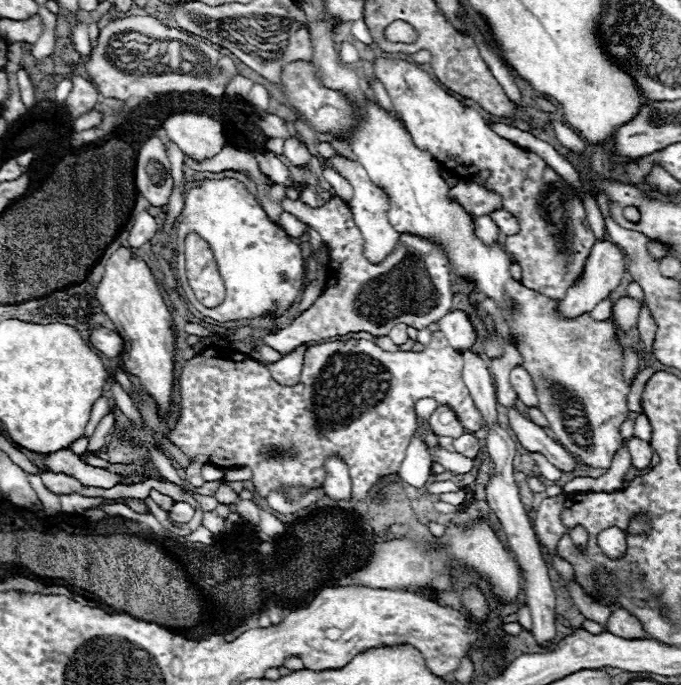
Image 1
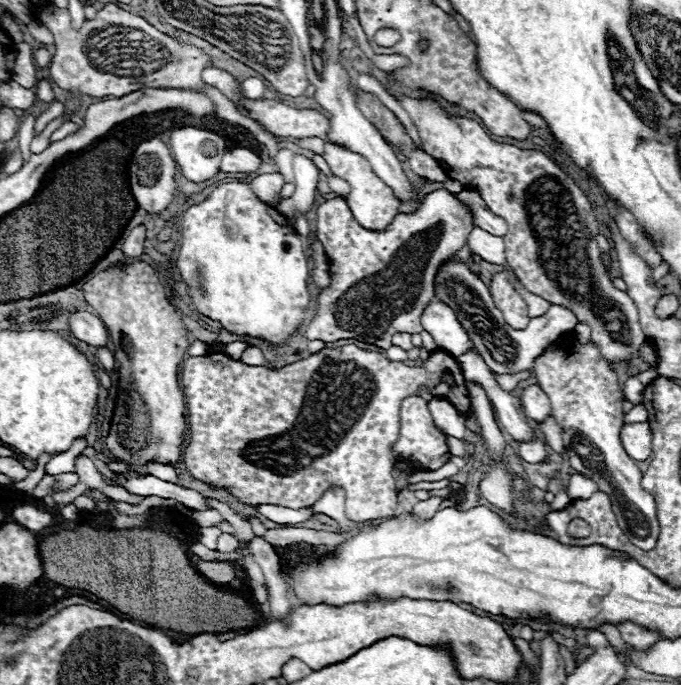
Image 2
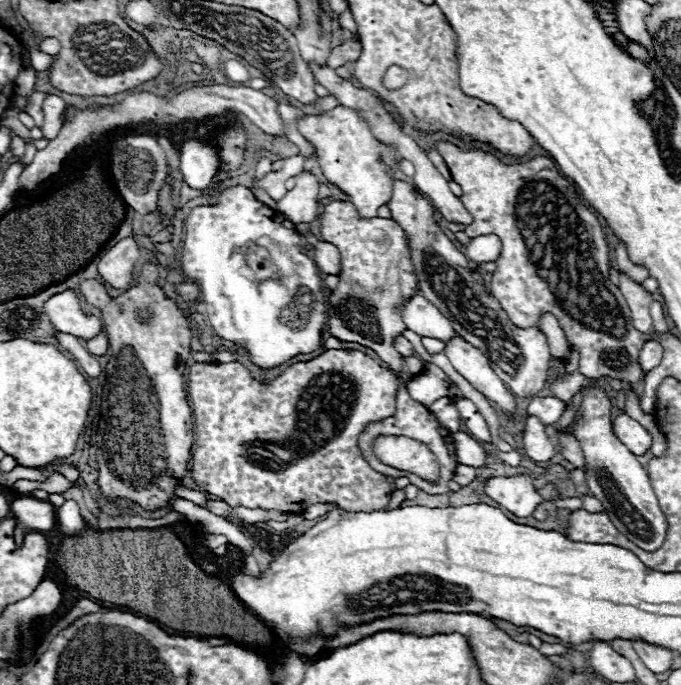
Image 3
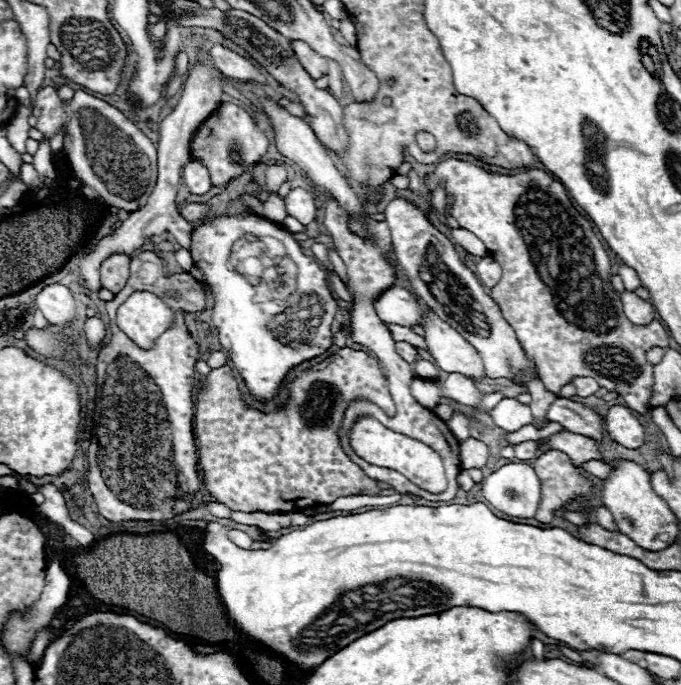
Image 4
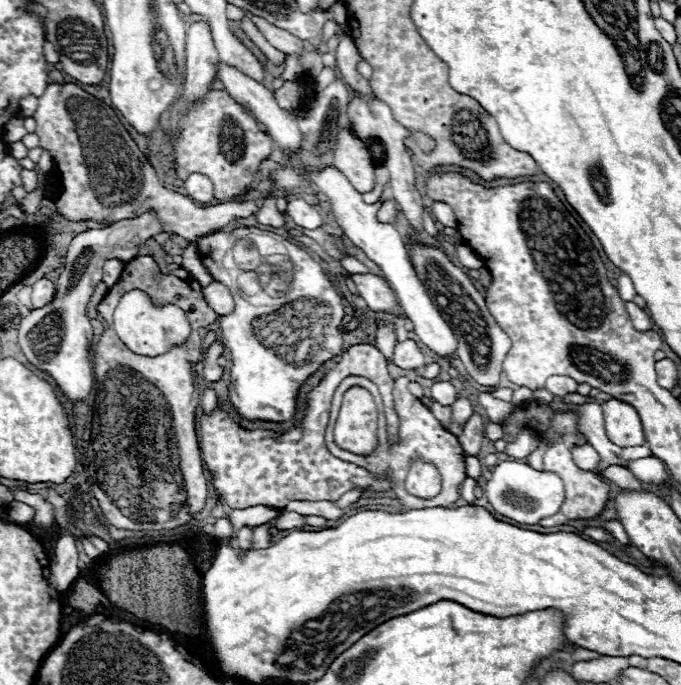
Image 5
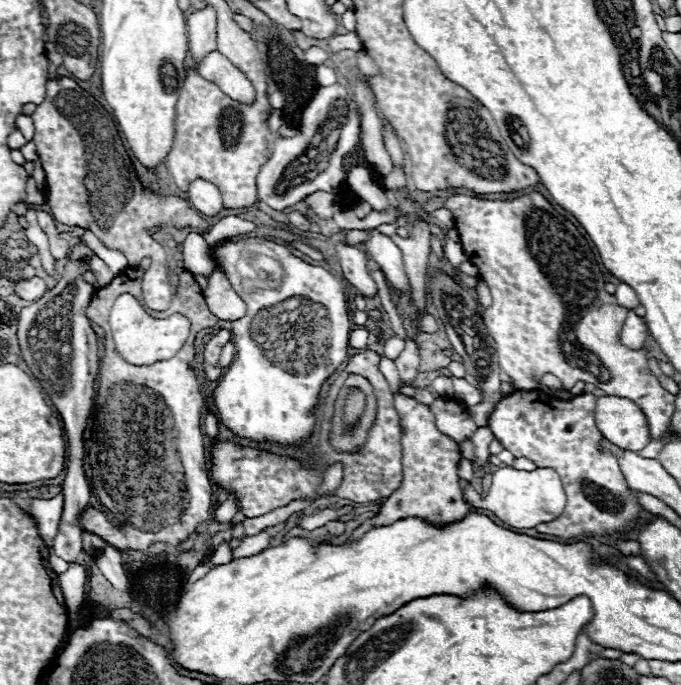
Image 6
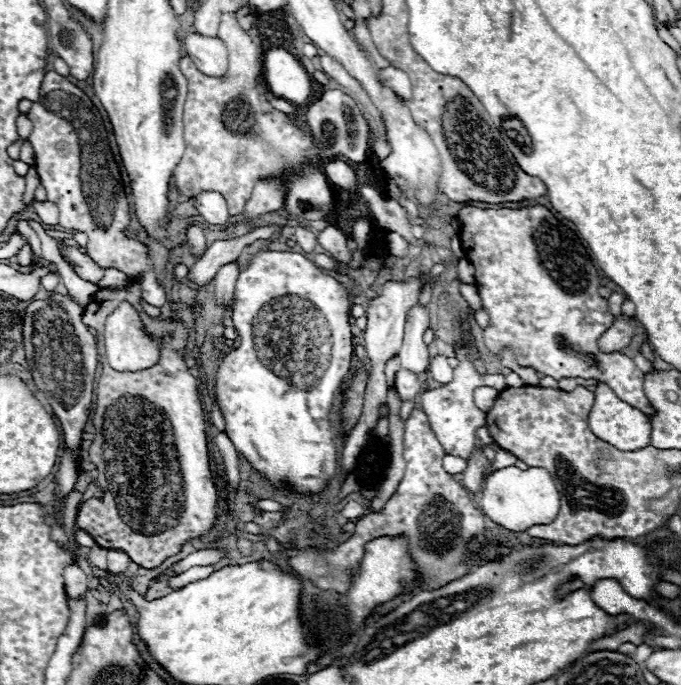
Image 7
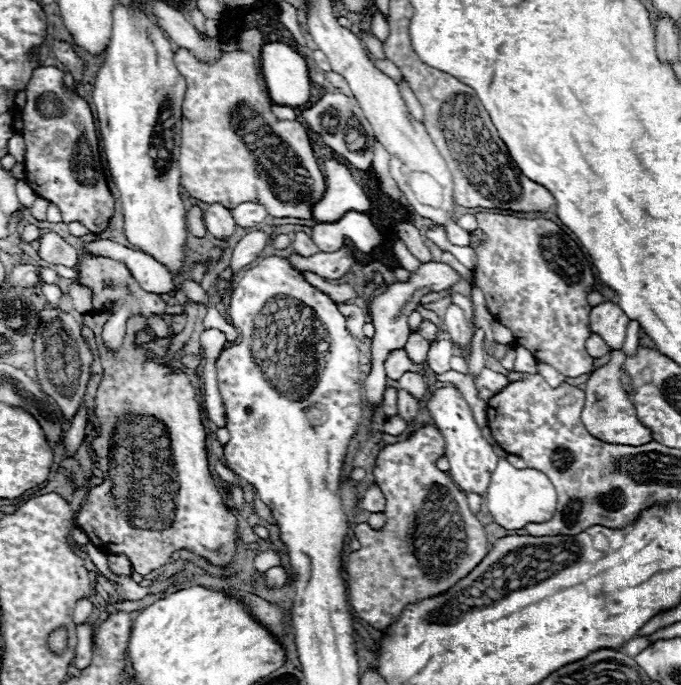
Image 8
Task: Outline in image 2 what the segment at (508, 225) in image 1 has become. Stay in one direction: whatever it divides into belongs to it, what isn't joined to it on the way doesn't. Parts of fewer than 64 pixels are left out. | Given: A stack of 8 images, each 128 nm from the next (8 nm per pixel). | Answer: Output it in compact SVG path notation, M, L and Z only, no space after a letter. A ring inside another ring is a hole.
M462 190L462 192L454 194L454 196L470 210L470 214L472 214L472 226L478 226L478 228L482 228L482 230L486 230L486 232L490 232L490 234L494 234L494 236L504 236L504 234L508 232L506 222L504 222L502 218L494 216L494 214L486 208L484 200L482 200L476 192Z

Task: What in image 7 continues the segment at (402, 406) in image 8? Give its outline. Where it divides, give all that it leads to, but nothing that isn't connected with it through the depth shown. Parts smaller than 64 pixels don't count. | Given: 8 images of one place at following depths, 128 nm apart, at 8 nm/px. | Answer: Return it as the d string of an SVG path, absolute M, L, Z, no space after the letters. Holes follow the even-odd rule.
M398 370L396 372L396 390L400 400L416 400L420 394L420 382L412 372L406 370Z

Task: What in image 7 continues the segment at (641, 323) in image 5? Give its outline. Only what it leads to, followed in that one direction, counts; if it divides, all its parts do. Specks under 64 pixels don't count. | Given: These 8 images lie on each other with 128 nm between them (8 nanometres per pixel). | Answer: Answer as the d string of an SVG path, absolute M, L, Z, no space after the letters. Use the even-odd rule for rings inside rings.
M620 316L618 322L614 322L612 328L608 328L600 338L598 338L598 348L604 352L619 351L630 345L636 330L636 318L628 318L628 316ZM606 340L606 344L604 344Z

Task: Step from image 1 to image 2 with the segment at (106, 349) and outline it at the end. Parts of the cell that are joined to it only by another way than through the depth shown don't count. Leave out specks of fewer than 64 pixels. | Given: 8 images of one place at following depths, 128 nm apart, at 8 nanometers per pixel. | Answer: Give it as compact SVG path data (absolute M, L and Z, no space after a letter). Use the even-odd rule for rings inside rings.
M70 312L68 316L70 332L90 344L90 346L106 346L108 344L108 330L102 320L90 312Z

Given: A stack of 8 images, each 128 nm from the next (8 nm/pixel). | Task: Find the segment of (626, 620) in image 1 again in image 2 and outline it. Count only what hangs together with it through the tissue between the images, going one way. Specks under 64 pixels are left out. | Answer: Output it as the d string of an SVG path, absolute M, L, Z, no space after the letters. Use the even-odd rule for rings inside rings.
M626 622L622 626L618 626L618 630L622 632L622 638L626 640L628 646L636 648L636 650L650 650L660 638L656 636L656 632L650 632L642 626L636 626L632 622Z

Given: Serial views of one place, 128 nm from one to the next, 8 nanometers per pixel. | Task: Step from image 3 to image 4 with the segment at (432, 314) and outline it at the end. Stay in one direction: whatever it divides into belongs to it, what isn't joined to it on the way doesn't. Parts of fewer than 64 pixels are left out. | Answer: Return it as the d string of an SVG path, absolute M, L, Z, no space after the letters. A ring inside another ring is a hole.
M398 284L386 288L378 298L372 302L376 314L384 322L400 324L400 326L410 326L420 322L420 308L416 300Z

